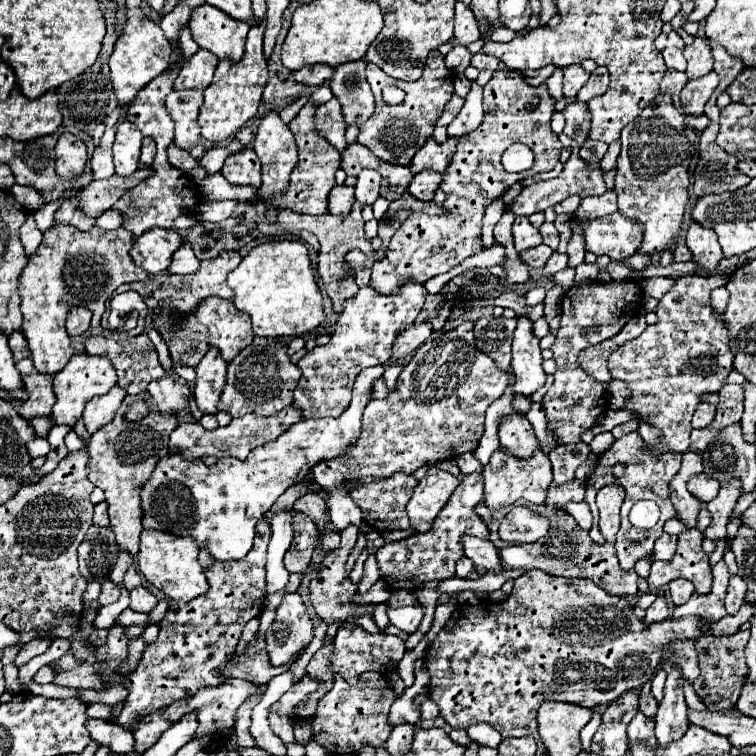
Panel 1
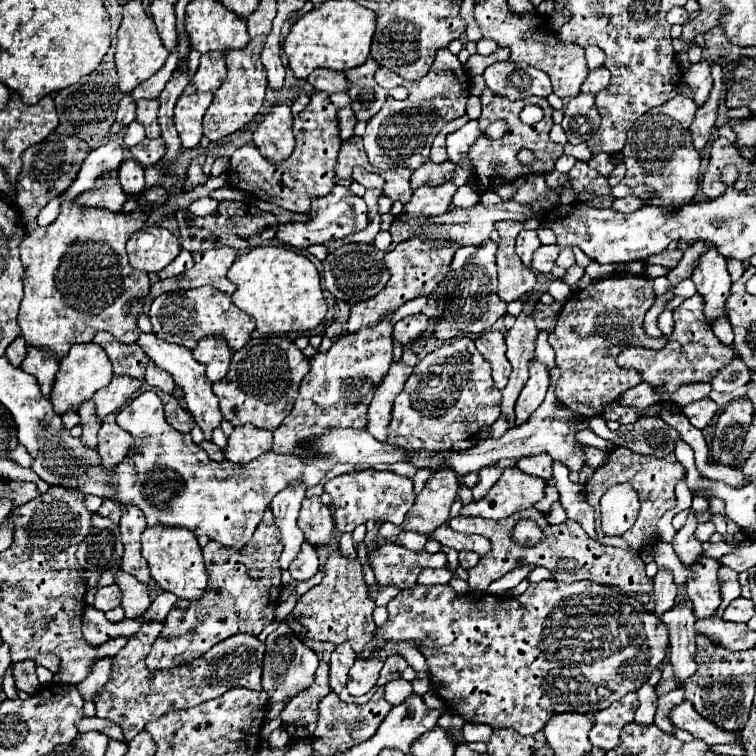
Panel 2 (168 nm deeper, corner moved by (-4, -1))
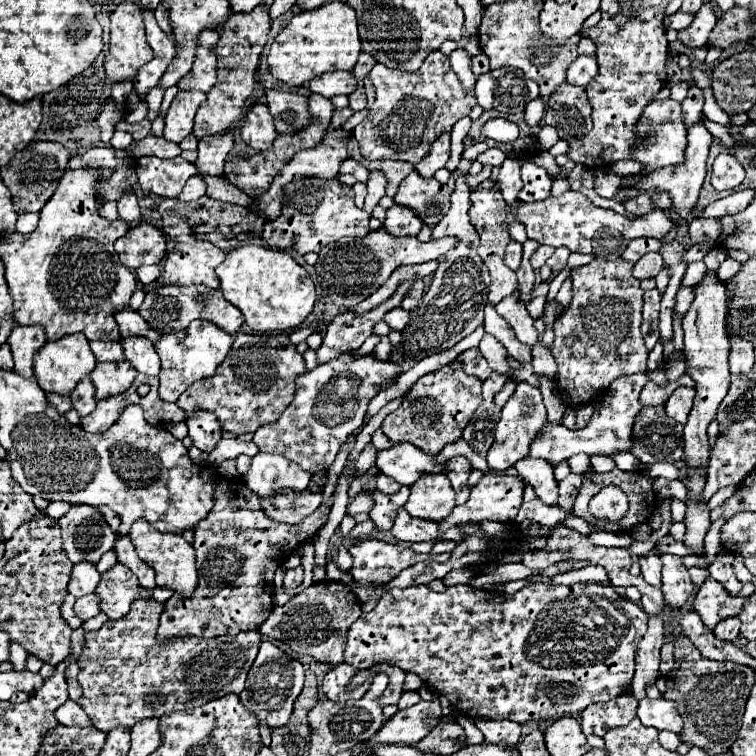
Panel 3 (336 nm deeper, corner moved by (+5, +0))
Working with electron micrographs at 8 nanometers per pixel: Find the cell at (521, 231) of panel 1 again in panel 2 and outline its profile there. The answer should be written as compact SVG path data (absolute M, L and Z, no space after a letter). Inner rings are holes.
M522 230L516 240L516 254L520 256L524 266L532 266L532 254L540 248L540 240L534 230Z

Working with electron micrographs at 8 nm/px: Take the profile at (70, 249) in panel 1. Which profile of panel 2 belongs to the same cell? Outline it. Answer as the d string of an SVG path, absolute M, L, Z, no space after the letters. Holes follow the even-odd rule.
M70 200L62 202L54 224L30 230L24 236L20 242L20 260L26 268L22 276L24 300L18 324L30 346L50 350L62 358L72 344L90 342L100 330L110 332L122 344L138 340L138 334L132 334L138 324L132 320L142 312L150 278L128 264L124 246L144 226L150 212L150 206L138 206L132 214L82 210L76 200ZM124 306L130 306L130 312L124 312Z

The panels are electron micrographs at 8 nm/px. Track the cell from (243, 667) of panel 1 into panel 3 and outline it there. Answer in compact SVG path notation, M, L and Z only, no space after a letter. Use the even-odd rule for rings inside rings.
M143 597L131 605L131 611L125 617L117 621L108 620L101 629L87 633L83 653L79 657L81 673L77 679L85 693L79 699L79 705L85 709L85 713L89 715L89 719L99 731L109 733L111 729L117 729L117 727L131 729L137 721L143 721L147 717L161 717L177 709L201 707L203 703L213 701L217 697L223 697L229 693L239 695L243 691L247 673L261 645L259 631L243 631L235 637L223 635L215 639L177 639L177 641L171 641L171 645L169 643L157 645L155 633L157 633L161 611L163 611L161 603L157 603L153 597Z

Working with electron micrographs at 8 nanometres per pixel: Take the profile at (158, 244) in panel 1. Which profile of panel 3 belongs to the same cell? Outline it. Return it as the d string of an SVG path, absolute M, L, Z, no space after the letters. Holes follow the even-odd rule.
M141 223L131 227L115 241L115 251L119 253L125 267L139 269L143 265L159 263L165 257L165 243L165 235L157 227Z

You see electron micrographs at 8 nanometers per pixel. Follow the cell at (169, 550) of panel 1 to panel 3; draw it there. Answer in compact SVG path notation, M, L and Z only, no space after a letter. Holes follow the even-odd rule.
M139 519L133 523L129 531L137 555L155 571L157 575L157 587L171 589L175 593L181 593L183 597L189 597L197 587L197 567L195 567L195 551L193 547L183 539L183 535L171 535L161 533L153 529L145 519Z

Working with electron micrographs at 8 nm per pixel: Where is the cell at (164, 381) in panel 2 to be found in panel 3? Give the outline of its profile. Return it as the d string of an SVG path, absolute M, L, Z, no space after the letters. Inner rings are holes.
M127 337L121 339L125 359L143 375L159 375L161 373L161 361L151 341L145 341L145 337Z

